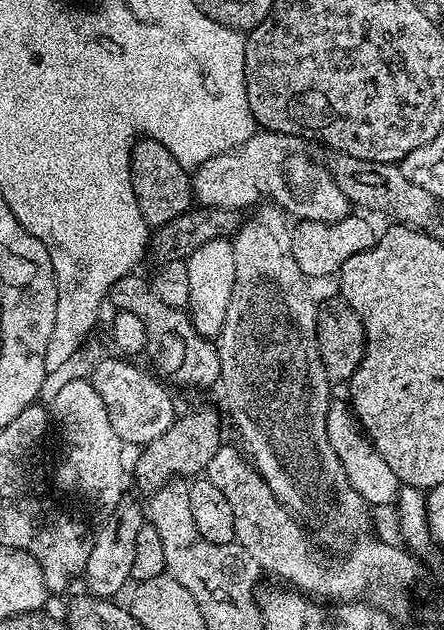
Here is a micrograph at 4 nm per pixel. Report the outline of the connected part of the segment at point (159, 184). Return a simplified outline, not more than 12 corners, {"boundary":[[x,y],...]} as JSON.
{"boundary":[[165,145],[130,149],[136,203],[157,229],[190,209],[190,177]]}

